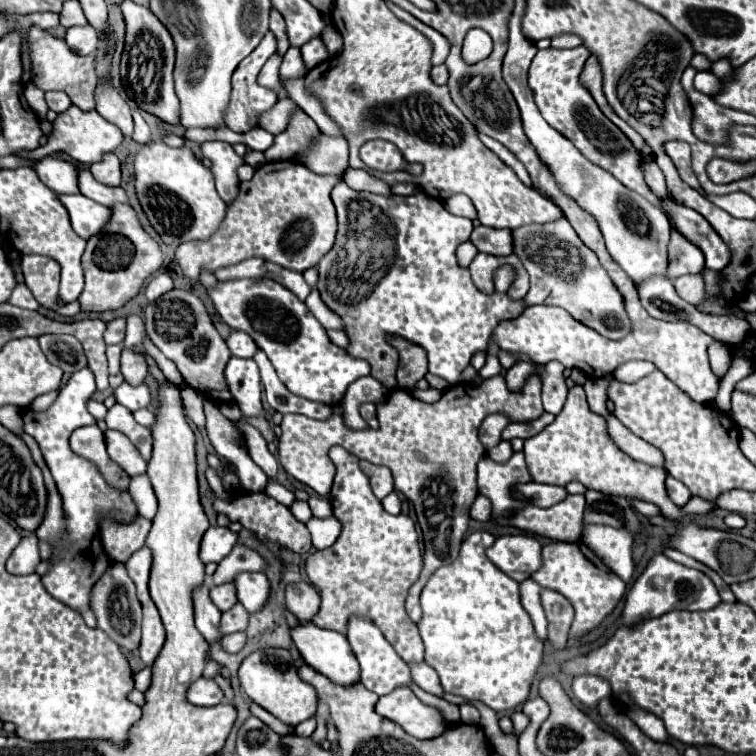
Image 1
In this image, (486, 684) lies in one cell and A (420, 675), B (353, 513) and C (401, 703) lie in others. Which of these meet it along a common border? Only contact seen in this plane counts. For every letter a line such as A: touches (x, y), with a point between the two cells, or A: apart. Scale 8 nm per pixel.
A: touches (436, 674)
B: touches (422, 641)
C: apart

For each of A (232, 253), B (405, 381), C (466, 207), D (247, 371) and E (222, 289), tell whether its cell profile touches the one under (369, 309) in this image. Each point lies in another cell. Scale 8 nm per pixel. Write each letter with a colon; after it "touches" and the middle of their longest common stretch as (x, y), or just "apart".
A: touches (337, 222)
B: touches (398, 353)
C: touches (456, 214)
D: apart
E: touches (360, 358)

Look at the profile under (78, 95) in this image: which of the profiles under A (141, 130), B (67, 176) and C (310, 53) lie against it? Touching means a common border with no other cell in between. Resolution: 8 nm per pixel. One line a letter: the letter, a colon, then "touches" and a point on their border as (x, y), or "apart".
A: apart
B: apart
C: apart

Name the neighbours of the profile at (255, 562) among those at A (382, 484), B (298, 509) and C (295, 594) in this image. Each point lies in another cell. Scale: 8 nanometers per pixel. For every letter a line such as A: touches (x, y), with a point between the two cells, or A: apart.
A: apart
B: apart
C: apart

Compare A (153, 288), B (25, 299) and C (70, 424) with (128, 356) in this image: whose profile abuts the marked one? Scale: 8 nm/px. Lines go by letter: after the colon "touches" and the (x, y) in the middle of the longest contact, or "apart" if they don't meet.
A: apart
B: apart
C: apart

